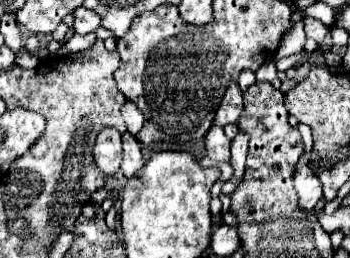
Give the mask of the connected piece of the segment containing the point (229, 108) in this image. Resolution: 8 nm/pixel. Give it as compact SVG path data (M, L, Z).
M233 81L229 83L223 99L221 99L221 105L217 109L217 115L215 115L215 125L229 125L229 123L235 123L237 117L241 115L241 105L243 105L243 97L241 97L241 89L239 85Z

